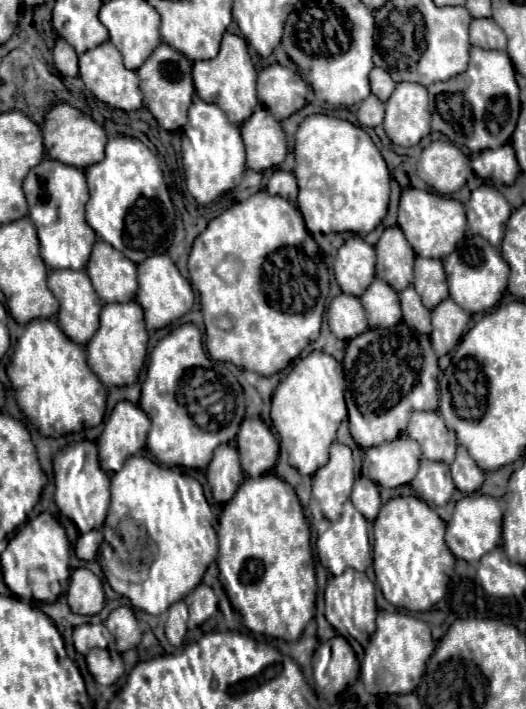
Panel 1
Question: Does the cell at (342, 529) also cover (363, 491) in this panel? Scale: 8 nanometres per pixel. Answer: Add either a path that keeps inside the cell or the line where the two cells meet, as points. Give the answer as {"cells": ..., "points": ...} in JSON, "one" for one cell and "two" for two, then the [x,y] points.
{"cells":"two","points":[[352,503],[364,515],[367,522],[371,523]]}

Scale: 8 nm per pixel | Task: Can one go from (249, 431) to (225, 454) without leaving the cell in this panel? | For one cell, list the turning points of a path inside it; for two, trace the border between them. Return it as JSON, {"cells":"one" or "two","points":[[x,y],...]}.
{"cells":"two","points":[[235,443],[237,446],[237,452],[239,453],[240,465],[243,469],[243,472],[245,472],[246,477]]}

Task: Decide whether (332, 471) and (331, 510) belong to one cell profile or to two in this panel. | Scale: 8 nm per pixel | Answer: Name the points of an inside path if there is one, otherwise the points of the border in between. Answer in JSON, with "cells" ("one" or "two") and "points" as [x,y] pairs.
{"cells":"one","points":[[327,490]]}

